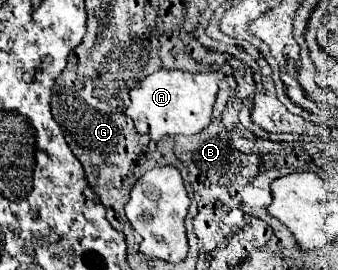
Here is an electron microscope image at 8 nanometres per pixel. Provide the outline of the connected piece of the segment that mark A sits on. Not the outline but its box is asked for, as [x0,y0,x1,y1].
[126,70,222,142]

